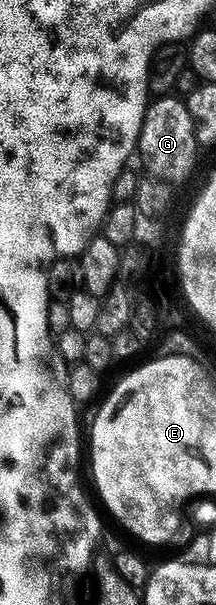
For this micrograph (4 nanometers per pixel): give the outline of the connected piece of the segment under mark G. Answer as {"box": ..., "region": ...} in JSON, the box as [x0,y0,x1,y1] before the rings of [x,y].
{"box":[136,96,199,183],"region":[[[154,96],[150,100],[149,105],[145,108],[145,118],[136,147],[139,157],[141,153],[142,163],[149,168],[146,170],[166,183],[187,180],[197,165],[197,152],[199,152],[191,115],[187,115],[184,100],[180,96],[172,96]]]}

